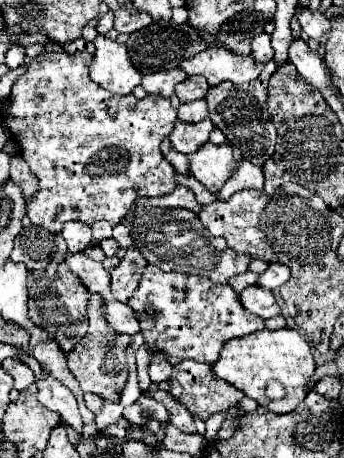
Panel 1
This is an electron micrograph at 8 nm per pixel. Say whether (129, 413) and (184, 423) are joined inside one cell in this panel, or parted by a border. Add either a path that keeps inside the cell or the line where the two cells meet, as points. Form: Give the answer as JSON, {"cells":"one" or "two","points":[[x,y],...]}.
{"cells":"two","points":[[146,394],[156,398],[157,402],[167,407],[167,410],[171,413],[169,423]]}

